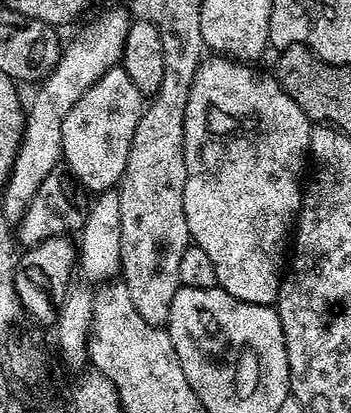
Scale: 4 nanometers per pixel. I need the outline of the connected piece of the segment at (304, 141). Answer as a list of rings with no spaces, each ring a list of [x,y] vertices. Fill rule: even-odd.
[[[216,53],[202,58],[197,67],[195,81],[191,81],[191,93],[187,93],[187,109],[183,121],[183,157],[187,165],[187,185],[183,185],[183,213],[187,213],[187,229],[189,230],[190,240],[196,247],[203,249],[203,253],[207,253],[207,257],[211,257],[211,261],[215,265],[215,277],[219,286],[239,301],[268,307],[277,302],[277,294],[283,278],[283,268],[287,263],[286,239],[294,230],[297,212],[301,209],[301,196],[303,194],[301,174],[304,171],[306,174],[307,171],[311,120],[299,105],[295,105],[295,101],[291,101],[291,97],[287,97],[287,93],[280,87],[276,77],[261,69],[256,71],[253,67],[256,66],[246,65],[244,62],[235,59],[227,59]]]

